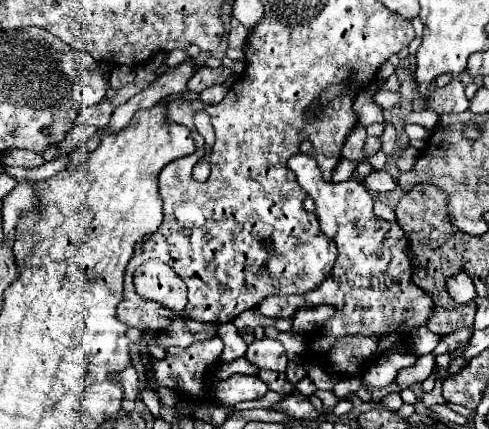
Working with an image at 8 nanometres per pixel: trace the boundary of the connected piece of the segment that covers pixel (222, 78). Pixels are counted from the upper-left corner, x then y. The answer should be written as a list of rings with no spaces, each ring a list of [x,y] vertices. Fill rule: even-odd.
[[[200,67],[194,77],[188,81],[188,89],[200,93],[206,87],[212,87],[216,83],[226,83],[228,77],[232,77],[234,71],[230,67],[218,67],[218,69],[210,69],[210,67]]]

